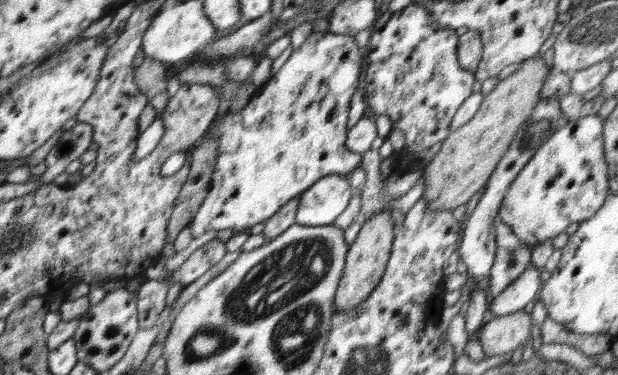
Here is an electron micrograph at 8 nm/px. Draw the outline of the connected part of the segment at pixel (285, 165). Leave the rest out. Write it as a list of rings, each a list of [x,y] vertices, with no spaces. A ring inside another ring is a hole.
[[[313,31],[310,36],[296,49],[292,51],[291,57],[283,63],[281,69],[274,73],[266,83],[259,88],[259,91],[253,96],[247,105],[237,113],[227,112],[210,126],[209,131],[203,140],[217,141],[218,143],[218,156],[215,162],[215,169],[212,171],[210,188],[203,203],[199,206],[196,215],[190,221],[192,237],[201,237],[207,231],[219,231],[222,229],[232,229],[235,232],[241,232],[252,228],[261,221],[266,221],[276,211],[279,211],[283,205],[291,201],[295,196],[300,195],[309,186],[319,181],[322,177],[339,174],[346,175],[351,173],[356,167],[361,166],[362,154],[355,153],[347,149],[343,145],[344,131],[347,129],[348,113],[350,108],[350,101],[352,95],[356,93],[357,85],[359,83],[359,75],[361,75],[361,60],[363,53],[360,51],[356,39],[349,34],[336,34],[329,31]]]

